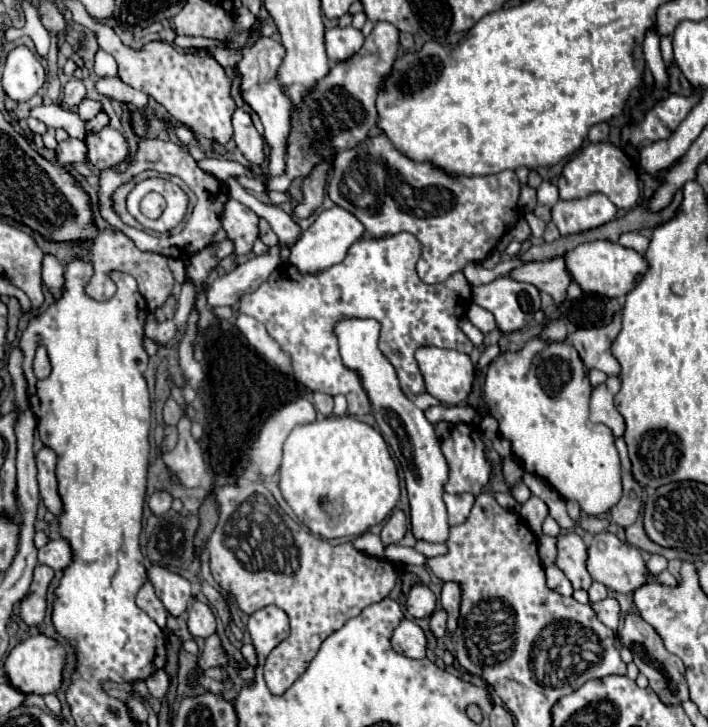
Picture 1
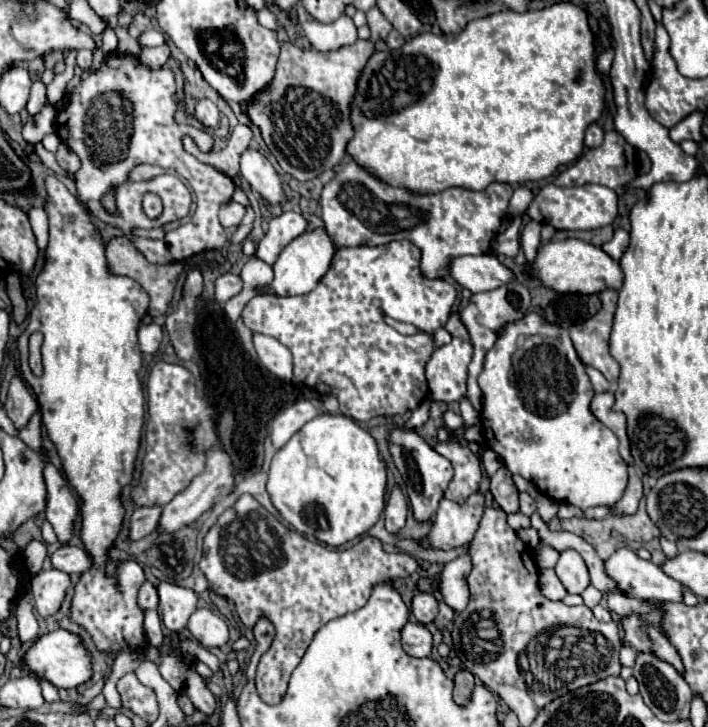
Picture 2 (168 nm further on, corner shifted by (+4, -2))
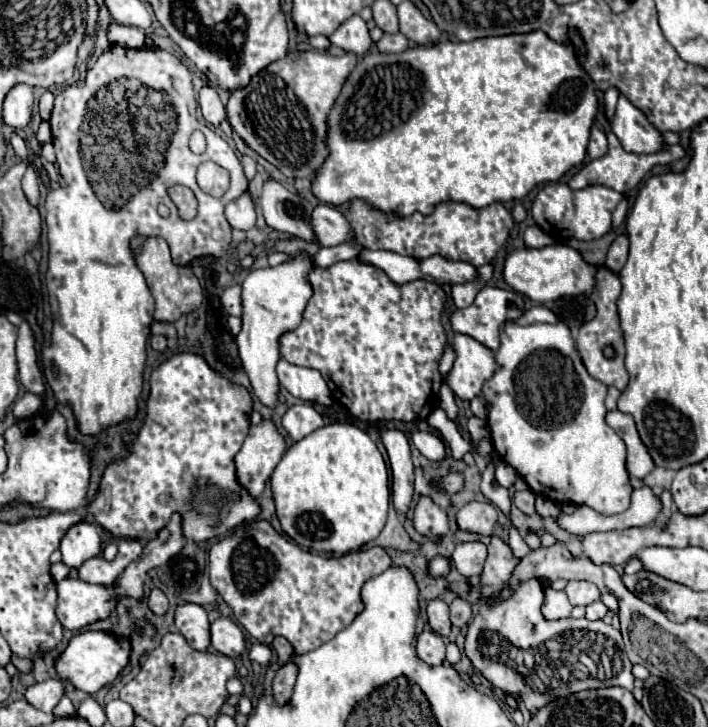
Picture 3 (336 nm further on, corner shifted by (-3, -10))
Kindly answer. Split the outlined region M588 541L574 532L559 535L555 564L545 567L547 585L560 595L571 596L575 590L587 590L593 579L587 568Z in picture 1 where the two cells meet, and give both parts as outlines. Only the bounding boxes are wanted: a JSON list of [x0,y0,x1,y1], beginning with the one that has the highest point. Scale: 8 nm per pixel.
[[556,532,593,590],[545,564,575,595]]

